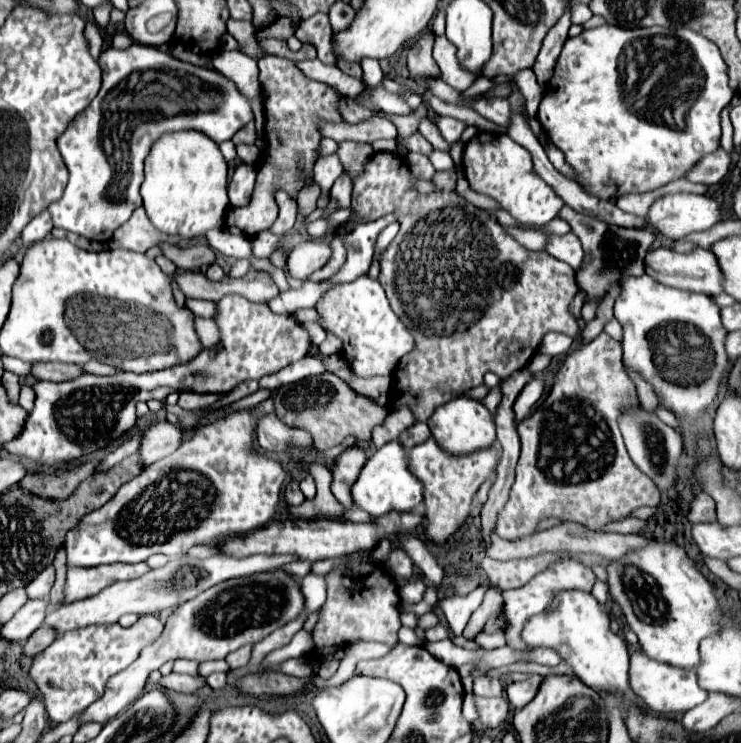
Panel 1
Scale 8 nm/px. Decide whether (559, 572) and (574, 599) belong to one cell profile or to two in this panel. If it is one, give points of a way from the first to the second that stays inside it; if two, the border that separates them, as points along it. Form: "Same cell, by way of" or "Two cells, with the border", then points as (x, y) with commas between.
Two cells, with the border (533, 648), (523, 644), (520, 636), (527, 618), (547, 610), (552, 605), (553, 598), (563, 590), (576, 588), (591, 592)

